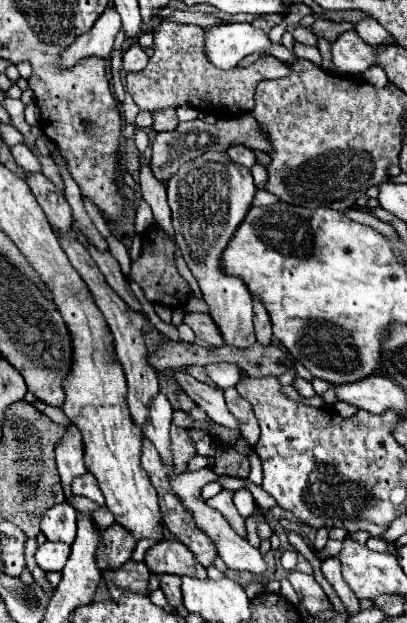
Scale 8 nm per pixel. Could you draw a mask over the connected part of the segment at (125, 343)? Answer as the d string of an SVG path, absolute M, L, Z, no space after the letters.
M70 231L68 235L58 235L58 241L60 241L64 253L68 255L72 267L80 273L80 277L88 285L90 293L94 295L94 301L96 301L98 309L106 317L106 323L108 323L108 327L114 335L114 347L116 347L118 361L122 363L126 379L128 379L128 397L126 397L126 401L128 401L130 413L132 413L132 417L138 425L144 425L144 421L148 419L148 405L150 405L152 397L158 393L158 373L148 363L148 353L146 353L146 345L144 345L144 337L142 337L142 329L146 327L146 319L140 313L128 309L128 305L112 291L112 287L104 281L104 275L100 273L98 265L92 261L90 253L78 243L74 231Z

